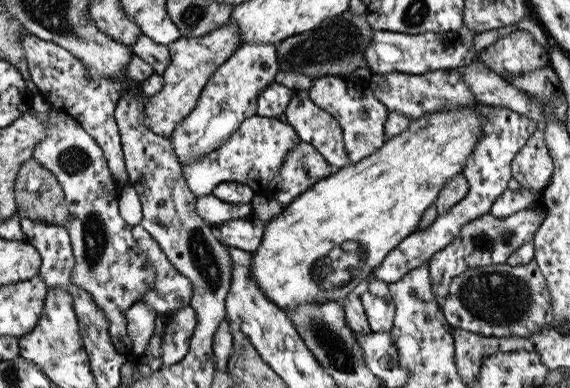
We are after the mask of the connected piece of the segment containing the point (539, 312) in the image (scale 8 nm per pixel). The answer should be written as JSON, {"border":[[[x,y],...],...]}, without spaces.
{"border":[[[537,262],[527,266],[477,266],[463,274],[451,278],[447,298],[443,300],[441,312],[445,320],[455,330],[465,330],[471,334],[501,338],[501,336],[529,336],[537,328],[545,326],[547,312],[553,308],[549,304],[549,290],[545,290],[545,276],[541,274]]]}

